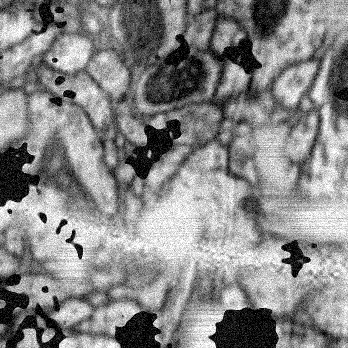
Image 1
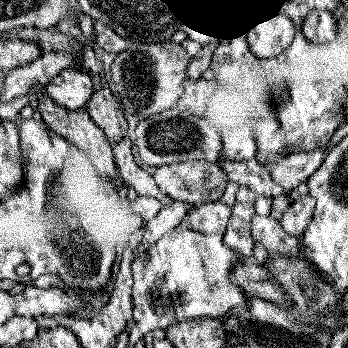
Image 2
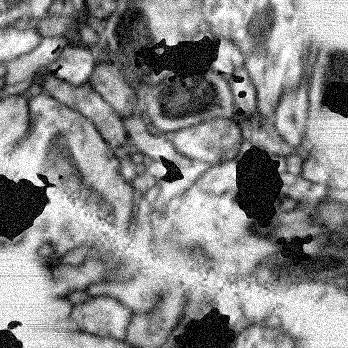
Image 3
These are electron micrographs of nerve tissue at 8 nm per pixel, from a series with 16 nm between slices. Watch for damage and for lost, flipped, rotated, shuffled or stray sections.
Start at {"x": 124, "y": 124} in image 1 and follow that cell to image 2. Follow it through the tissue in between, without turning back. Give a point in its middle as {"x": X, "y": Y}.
{"x": 141, "y": 182}

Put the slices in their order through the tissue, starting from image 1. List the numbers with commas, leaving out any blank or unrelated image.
1, 3, 2

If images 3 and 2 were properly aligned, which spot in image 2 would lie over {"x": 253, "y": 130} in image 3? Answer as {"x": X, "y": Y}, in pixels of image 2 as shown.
{"x": 241, "y": 174}

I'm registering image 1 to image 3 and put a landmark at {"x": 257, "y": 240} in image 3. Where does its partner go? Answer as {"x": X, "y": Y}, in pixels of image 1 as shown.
{"x": 243, "y": 220}

